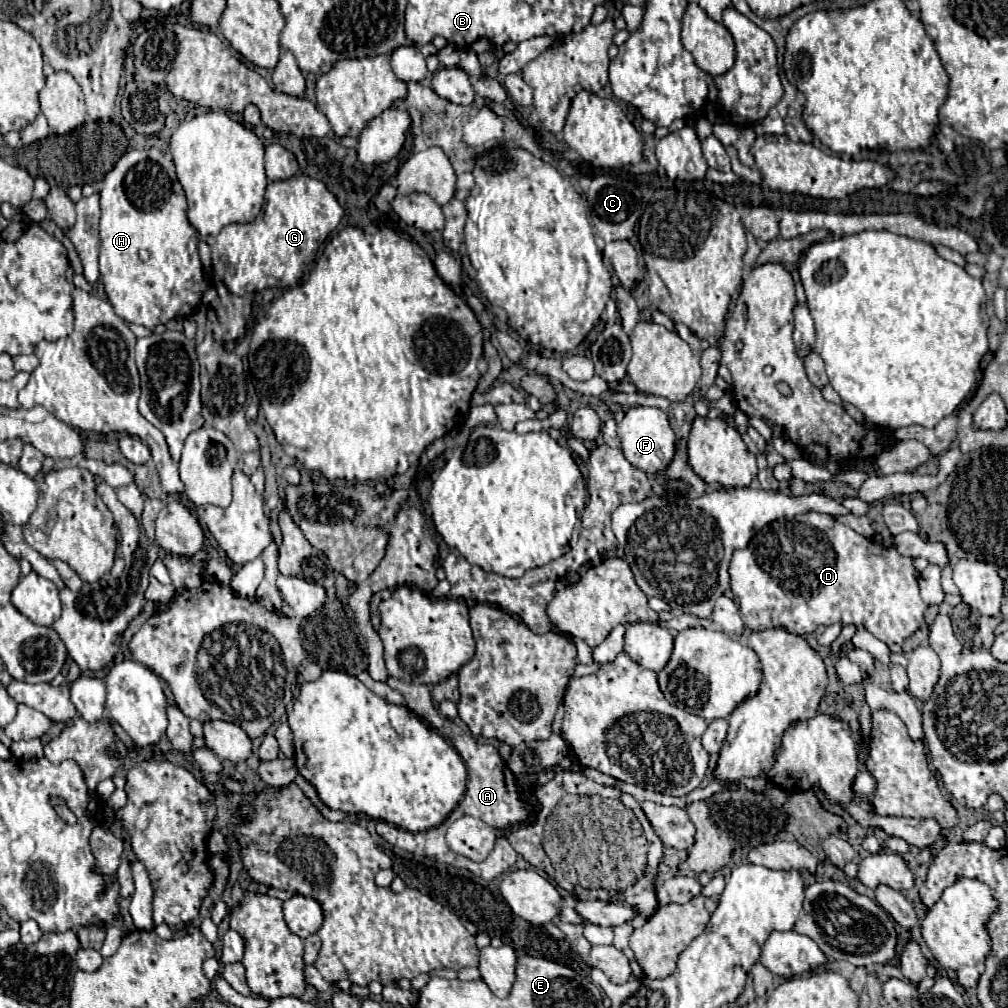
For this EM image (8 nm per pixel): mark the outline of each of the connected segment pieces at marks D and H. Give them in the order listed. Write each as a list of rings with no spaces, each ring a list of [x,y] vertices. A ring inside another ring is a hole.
[[[805,513],[793,519],[777,519],[757,531],[745,549],[733,553],[729,567],[731,591],[735,593],[745,627],[763,631],[781,627],[793,635],[813,633],[819,625],[863,625],[887,645],[903,643],[923,623],[927,605],[919,595],[917,569],[911,557],[903,557],[895,547],[879,547],[871,539],[855,533],[835,517],[821,513]]]
[[[155,147],[143,149],[143,151],[131,149],[127,153],[123,153],[123,157],[115,163],[115,167],[105,175],[103,185],[101,185],[101,253],[99,254],[99,271],[101,282],[105,285],[107,299],[111,301],[115,313],[119,317],[123,317],[127,323],[137,323],[137,325],[143,325],[143,327],[147,327],[151,331],[159,323],[167,323],[167,321],[171,321],[175,317],[193,315],[197,305],[201,303],[201,297],[203,297],[205,289],[207,289],[207,283],[205,283],[205,277],[203,277],[203,265],[201,265],[199,253],[197,253],[197,241],[199,241],[199,233],[195,231],[195,227],[187,219],[187,199],[185,199],[185,191],[183,191],[181,183],[177,181],[173,159],[169,155],[165,155],[165,153],[161,153]]]

